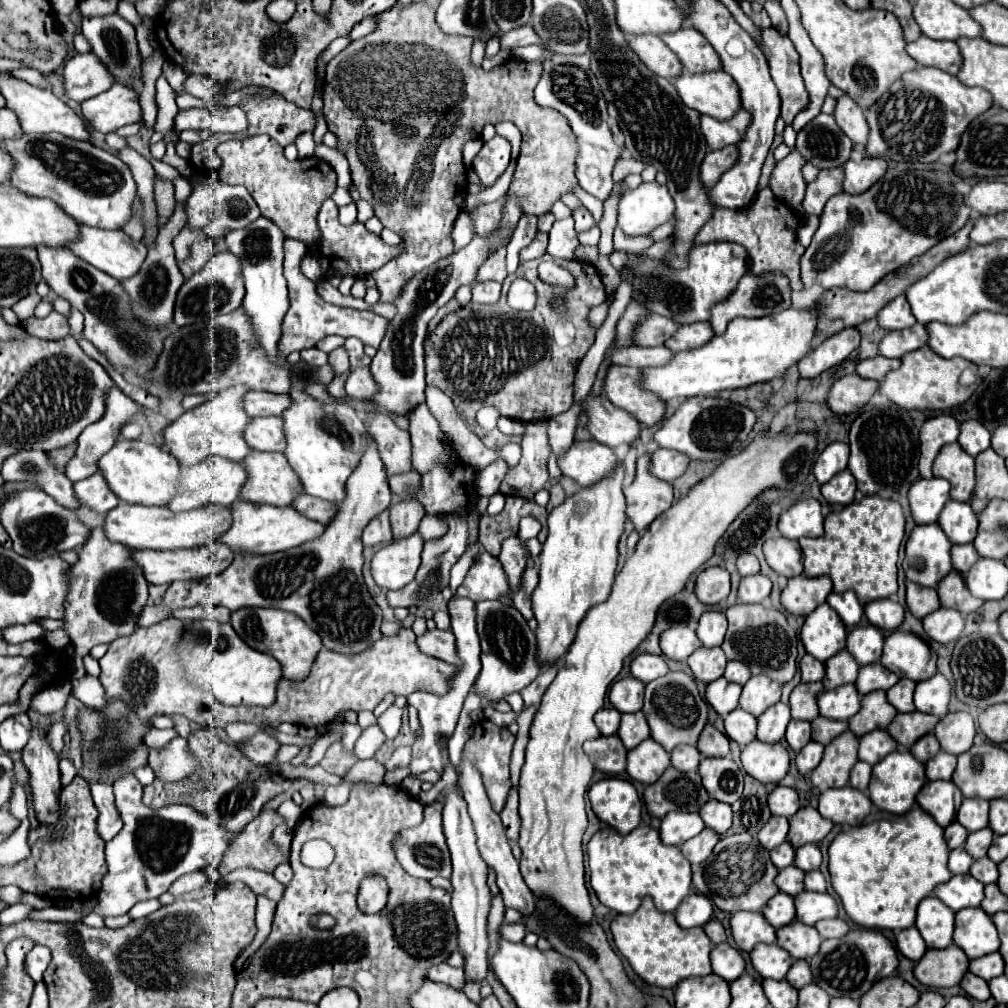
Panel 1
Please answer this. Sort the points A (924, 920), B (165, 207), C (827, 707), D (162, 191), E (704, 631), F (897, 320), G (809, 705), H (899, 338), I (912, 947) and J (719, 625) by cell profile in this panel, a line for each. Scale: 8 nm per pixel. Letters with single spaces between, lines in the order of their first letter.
A
B D
C
E J
F
G
H
I

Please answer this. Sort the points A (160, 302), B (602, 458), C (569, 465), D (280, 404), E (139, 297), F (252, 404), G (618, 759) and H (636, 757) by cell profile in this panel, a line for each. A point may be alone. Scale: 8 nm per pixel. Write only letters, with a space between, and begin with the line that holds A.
A E
B C
D F
G
H

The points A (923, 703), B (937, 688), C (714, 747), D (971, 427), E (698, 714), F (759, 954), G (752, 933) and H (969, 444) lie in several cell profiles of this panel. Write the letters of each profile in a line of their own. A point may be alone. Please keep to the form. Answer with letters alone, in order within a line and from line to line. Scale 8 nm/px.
A B
C
D H
E
F
G

